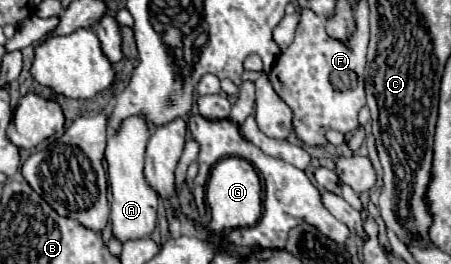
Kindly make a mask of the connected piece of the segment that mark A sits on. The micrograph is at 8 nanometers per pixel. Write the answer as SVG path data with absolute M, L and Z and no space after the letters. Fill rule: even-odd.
M129 117L123 121L121 129L109 137L105 159L109 163L109 185L111 185L111 227L113 237L121 243L127 243L131 239L145 239L153 233L155 221L157 221L157 205L159 199L145 185L143 177L143 161L145 161L145 147L149 141L149 125L141 121L141 117Z

